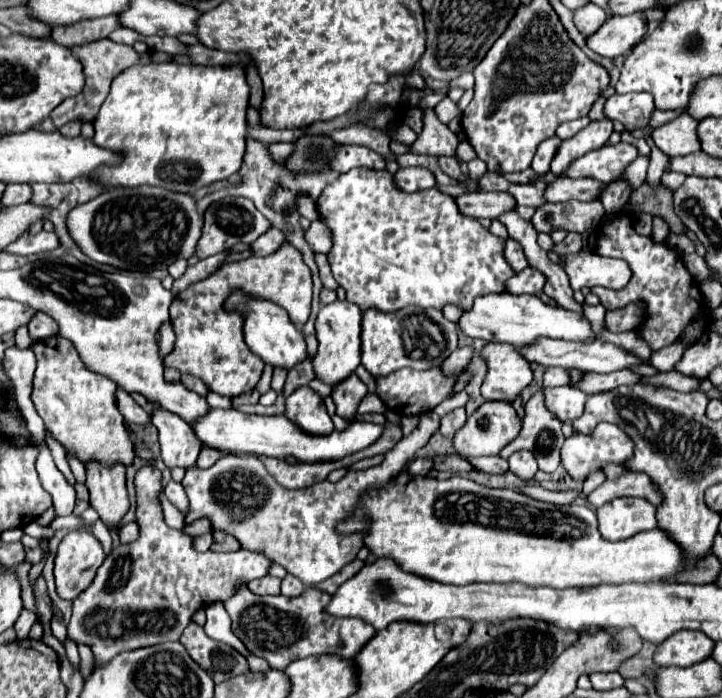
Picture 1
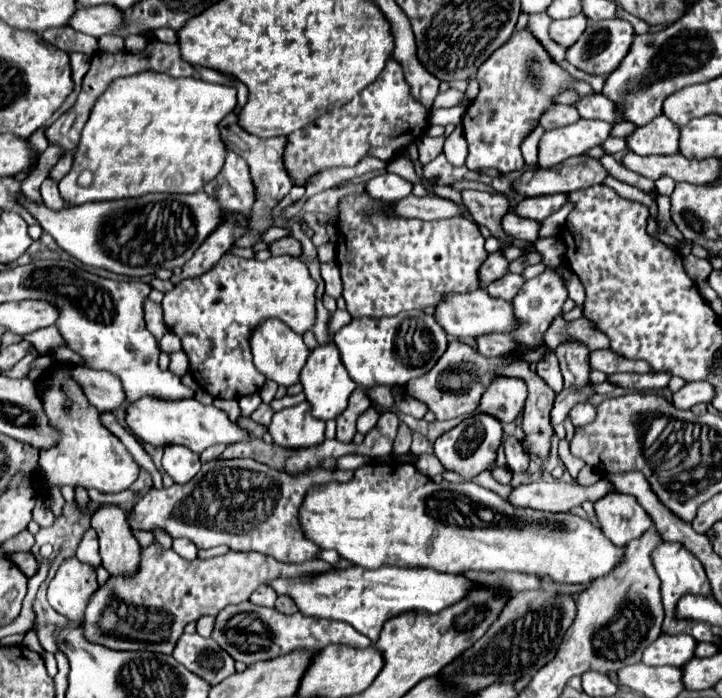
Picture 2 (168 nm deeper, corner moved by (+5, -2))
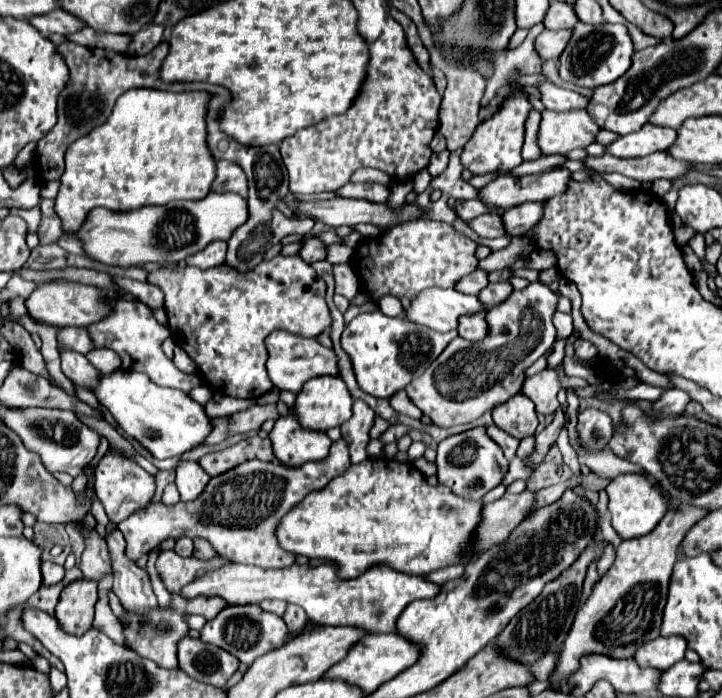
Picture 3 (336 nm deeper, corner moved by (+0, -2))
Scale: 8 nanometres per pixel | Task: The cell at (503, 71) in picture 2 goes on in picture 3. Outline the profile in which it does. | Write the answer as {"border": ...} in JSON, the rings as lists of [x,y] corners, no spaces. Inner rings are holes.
{"border":[[[512,80],[510,86],[512,86],[512,92],[502,102],[500,110],[492,118],[480,122],[480,128],[476,128],[476,132],[472,134],[472,138],[468,140],[468,144],[462,150],[462,164],[472,174],[488,174],[488,172],[496,172],[496,170],[510,172],[512,168],[522,164],[520,152],[522,152],[522,144],[524,144],[524,124],[534,106],[530,104],[528,94],[516,84],[516,80]]]}

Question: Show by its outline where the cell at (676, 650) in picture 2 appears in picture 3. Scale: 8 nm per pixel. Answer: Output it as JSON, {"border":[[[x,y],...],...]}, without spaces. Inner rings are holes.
{"border":[[[658,636],[656,640],[640,646],[636,650],[636,662],[646,668],[660,668],[668,670],[676,662],[684,660],[686,654],[686,640],[682,636]]]}

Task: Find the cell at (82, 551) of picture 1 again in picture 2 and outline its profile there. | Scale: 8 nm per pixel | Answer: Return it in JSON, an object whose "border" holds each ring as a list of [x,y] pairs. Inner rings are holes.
{"border":[[[69,558],[59,566],[55,578],[49,584],[47,600],[71,622],[81,622],[87,608],[87,600],[99,588],[97,574],[89,564],[81,564],[77,558]]]}

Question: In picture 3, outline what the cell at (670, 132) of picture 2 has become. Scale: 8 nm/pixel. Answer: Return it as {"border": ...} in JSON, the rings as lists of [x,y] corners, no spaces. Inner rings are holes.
{"border":[[[648,122],[640,132],[620,136],[614,144],[610,144],[608,154],[624,158],[648,156],[658,150],[668,150],[674,144],[674,140],[676,140],[676,130]]]}

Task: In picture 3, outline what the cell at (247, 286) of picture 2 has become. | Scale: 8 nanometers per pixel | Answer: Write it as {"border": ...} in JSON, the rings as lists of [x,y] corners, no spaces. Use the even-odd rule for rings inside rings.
{"border":[[[276,256],[268,262],[260,262],[250,272],[238,272],[228,264],[220,264],[210,270],[200,268],[184,268],[184,270],[168,270],[160,268],[148,274],[148,282],[162,288],[168,314],[168,328],[172,332],[172,340],[186,350],[186,354],[198,366],[202,378],[212,392],[222,392],[230,398],[256,398],[272,390],[272,382],[266,374],[266,346],[264,338],[272,330],[290,330],[292,334],[316,338],[322,330],[326,330],[332,322],[330,310],[324,300],[326,282],[314,272],[310,264],[306,264],[300,256]]]}

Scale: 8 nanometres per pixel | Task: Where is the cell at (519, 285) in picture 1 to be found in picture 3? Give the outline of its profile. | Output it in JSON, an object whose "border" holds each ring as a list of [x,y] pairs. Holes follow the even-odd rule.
{"border":[[[496,282],[496,284],[488,284],[478,296],[480,300],[484,300],[484,304],[488,304],[488,308],[504,302],[510,294],[512,294],[512,284],[510,282]]]}

